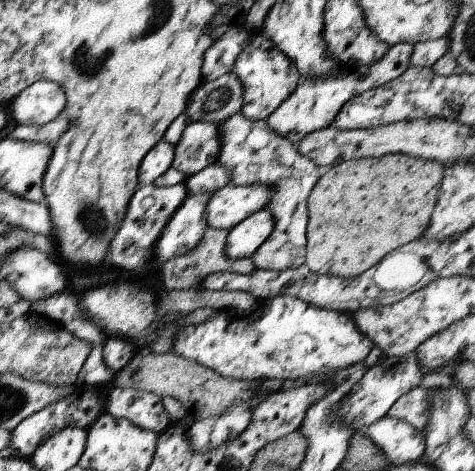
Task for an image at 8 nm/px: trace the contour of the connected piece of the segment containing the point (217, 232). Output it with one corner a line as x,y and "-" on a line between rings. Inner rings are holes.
207,225
200,241
192,249
189,249
189,251
184,252
182,255
164,261
158,272
162,276
161,282
165,291
196,288
204,277
208,274
216,274
218,271
235,272
241,275
251,274
255,268
250,257
235,260
228,259
224,255
222,249
227,233
226,229
216,229

